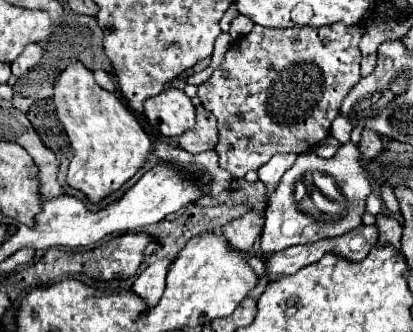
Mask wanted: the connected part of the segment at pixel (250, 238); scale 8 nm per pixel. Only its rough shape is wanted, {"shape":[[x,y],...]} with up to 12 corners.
{"shape":[[250,213],[226,223],[222,233],[234,249],[252,253],[264,217]]}

